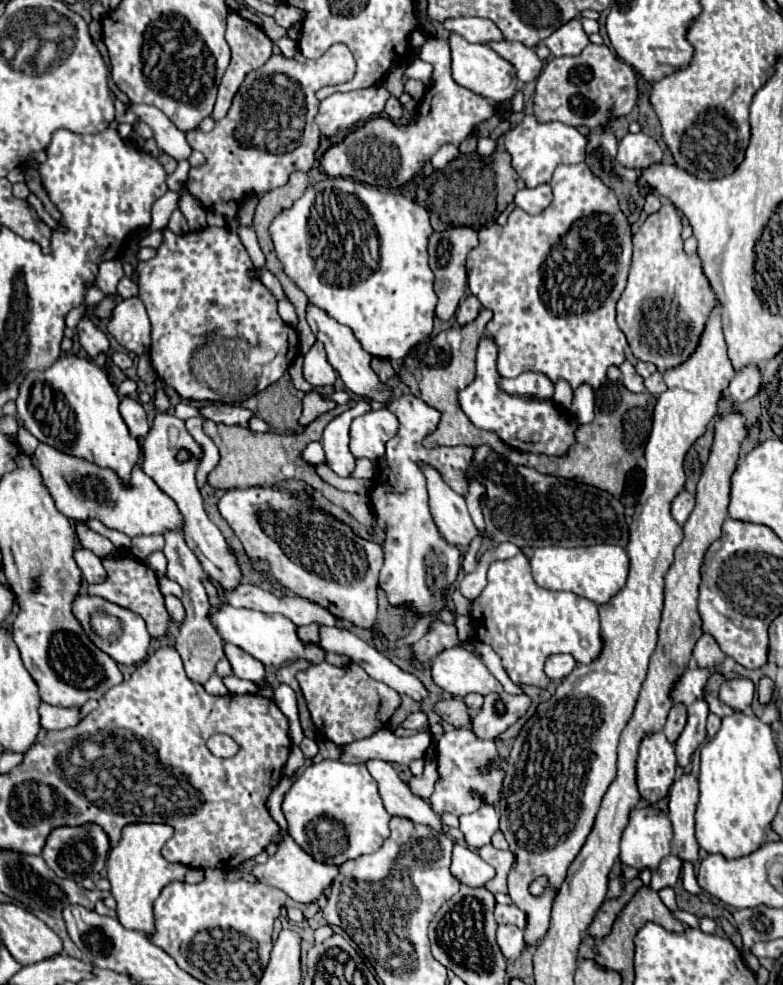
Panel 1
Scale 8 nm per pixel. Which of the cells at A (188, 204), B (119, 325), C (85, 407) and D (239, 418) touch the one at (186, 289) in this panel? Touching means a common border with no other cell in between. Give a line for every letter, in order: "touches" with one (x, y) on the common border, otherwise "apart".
A: touches (200, 229)
B: touches (149, 320)
C: apart
D: touches (221, 403)

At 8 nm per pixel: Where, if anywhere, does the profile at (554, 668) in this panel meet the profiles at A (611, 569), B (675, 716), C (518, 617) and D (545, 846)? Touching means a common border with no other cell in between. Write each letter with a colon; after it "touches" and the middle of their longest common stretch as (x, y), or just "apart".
A: apart
B: apart
C: touches (553, 654)
D: touches (568, 673)

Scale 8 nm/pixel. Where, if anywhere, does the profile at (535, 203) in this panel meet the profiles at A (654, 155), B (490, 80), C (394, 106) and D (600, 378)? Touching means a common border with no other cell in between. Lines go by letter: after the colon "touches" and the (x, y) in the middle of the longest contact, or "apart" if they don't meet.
A: apart
B: apart
C: apart
D: touches (541, 210)

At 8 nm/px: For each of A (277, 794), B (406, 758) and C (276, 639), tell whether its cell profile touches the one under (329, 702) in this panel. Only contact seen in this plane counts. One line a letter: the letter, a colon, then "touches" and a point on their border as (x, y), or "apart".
A: apart
B: touches (364, 738)
C: touches (318, 663)

